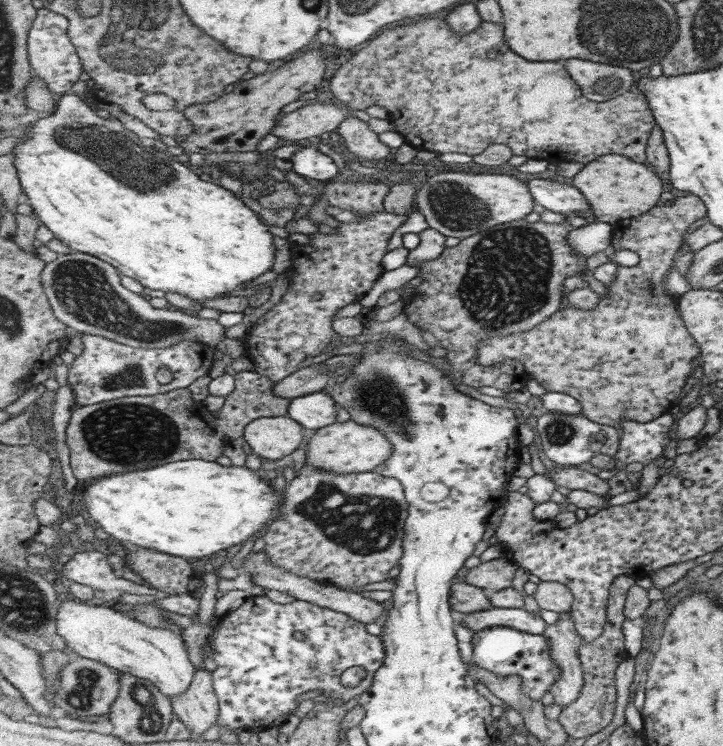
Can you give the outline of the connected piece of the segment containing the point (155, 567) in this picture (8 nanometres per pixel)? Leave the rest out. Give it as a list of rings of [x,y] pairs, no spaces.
[[[134,550],[127,557],[130,567],[160,591],[161,595],[191,593],[188,584],[196,574],[196,567],[186,558],[155,550]]]

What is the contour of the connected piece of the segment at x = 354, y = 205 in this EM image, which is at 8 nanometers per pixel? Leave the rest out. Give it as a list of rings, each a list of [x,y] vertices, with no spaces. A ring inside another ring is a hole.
[[[370,180],[355,182],[336,182],[327,184],[319,201],[309,210],[308,217],[319,226],[326,223],[333,228],[340,228],[341,222],[328,214],[330,206],[362,213],[364,219],[372,213],[385,210],[385,200],[391,194],[392,186],[375,183]]]

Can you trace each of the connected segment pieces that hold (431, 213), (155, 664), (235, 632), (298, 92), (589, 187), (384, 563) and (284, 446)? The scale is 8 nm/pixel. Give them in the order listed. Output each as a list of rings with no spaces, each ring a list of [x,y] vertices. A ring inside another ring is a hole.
[[[456,171],[429,178],[419,191],[417,202],[432,228],[461,240],[504,223],[525,221],[534,212],[534,204],[538,204],[528,184],[513,175]]]
[[[63,597],[60,603],[58,632],[68,640],[68,646],[76,650],[77,656],[97,660],[126,674],[155,682],[160,692],[170,698],[186,693],[197,676],[182,630],[180,625],[175,628],[148,625],[130,613],[119,611],[118,605],[109,600],[85,602]]]
[[[256,596],[248,599],[239,609],[228,614],[220,627],[215,629],[210,639],[214,648],[214,659],[218,664],[215,670],[215,686],[221,700],[220,726],[263,730],[282,726],[289,716],[296,715],[300,702],[298,696],[321,690],[328,697],[340,698],[347,702],[368,692],[375,676],[385,666],[388,656],[386,642],[382,635],[370,634],[366,623],[349,614],[338,612],[312,602],[297,600],[293,603],[279,604],[268,596]],[[354,666],[364,667],[367,676],[354,688],[344,686],[342,676]]]
[[[310,50],[299,58],[275,71],[258,75],[251,80],[238,83],[235,90],[224,94],[216,102],[196,104],[185,112],[185,116],[196,127],[180,145],[187,151],[208,154],[220,152],[252,152],[258,150],[262,140],[273,134],[282,108],[300,100],[304,94],[317,91],[326,74],[326,52]]]
[[[608,154],[585,165],[584,170],[575,176],[573,184],[590,200],[594,214],[594,221],[615,225],[628,218],[636,218],[650,212],[660,200],[662,182],[654,174],[652,166],[636,162],[622,154]]]
[[[304,466],[294,484],[286,490],[286,504],[280,520],[274,521],[265,536],[265,551],[277,565],[315,581],[343,587],[364,586],[390,580],[390,572],[401,565],[405,554],[406,523],[411,515],[405,486],[375,470],[362,474],[336,474],[314,466]]]
[[[289,414],[259,418],[246,427],[244,439],[256,454],[273,462],[294,454],[304,444],[304,427]]]

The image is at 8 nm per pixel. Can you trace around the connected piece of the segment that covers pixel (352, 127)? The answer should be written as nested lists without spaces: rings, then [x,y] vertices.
[[[346,118],[338,132],[344,138],[349,155],[358,159],[384,160],[392,154],[391,146],[384,144],[381,134],[360,118]]]

